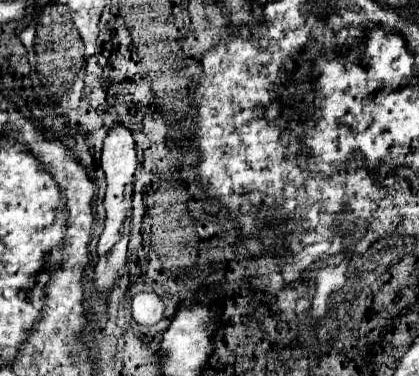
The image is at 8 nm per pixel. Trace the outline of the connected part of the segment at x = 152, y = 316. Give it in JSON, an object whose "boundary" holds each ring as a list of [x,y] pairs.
{"boundary":[[[140,292],[132,300],[132,316],[142,326],[154,326],[164,318],[164,302],[158,294]]]}

